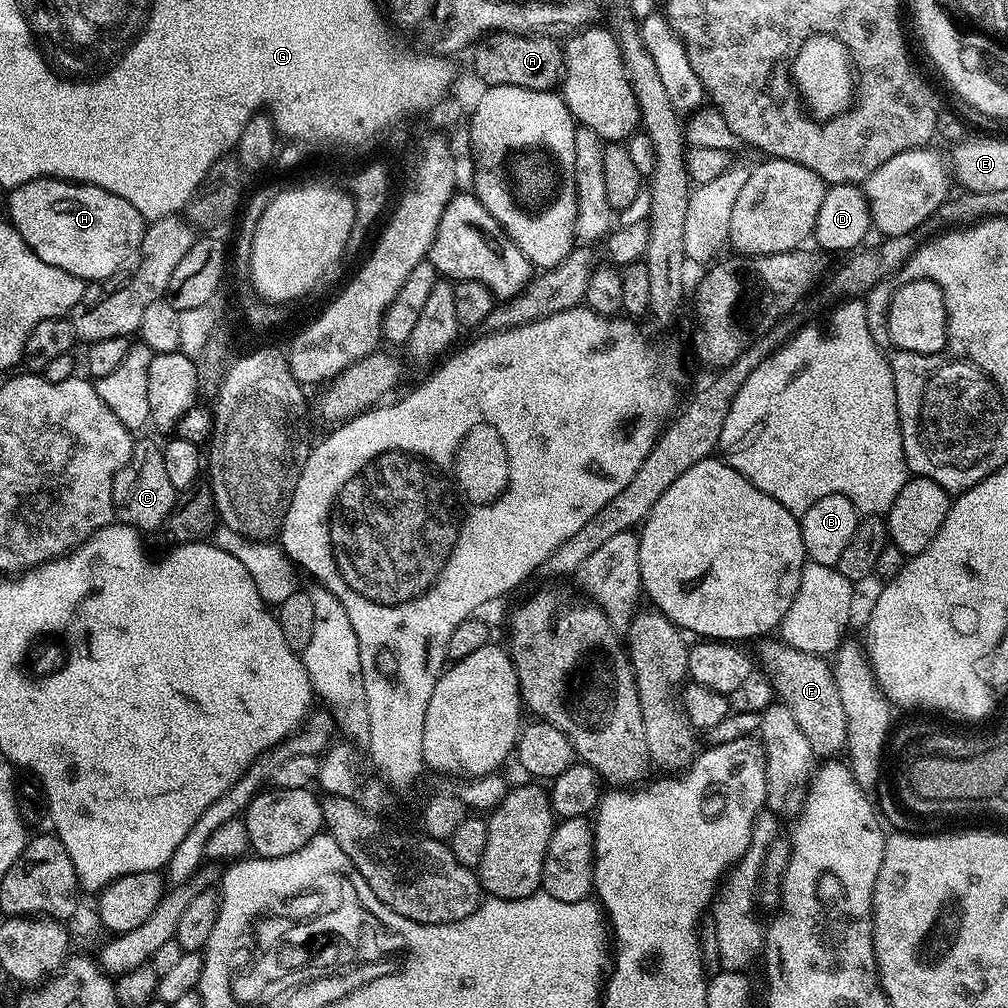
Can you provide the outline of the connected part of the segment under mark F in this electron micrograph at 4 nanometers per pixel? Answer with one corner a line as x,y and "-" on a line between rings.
778,638
772,639
761,643
760,654
775,697
790,710
794,722
806,735
813,755
818,758
835,757
832,755
841,753
847,745
848,723
831,663
821,655
798,650

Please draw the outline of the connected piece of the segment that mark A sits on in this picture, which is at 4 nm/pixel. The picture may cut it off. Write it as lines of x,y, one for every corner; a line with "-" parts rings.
499,32
485,36
471,49
472,68
481,85
518,86
530,90
551,92
561,83
564,74
564,49
548,34
513,36

